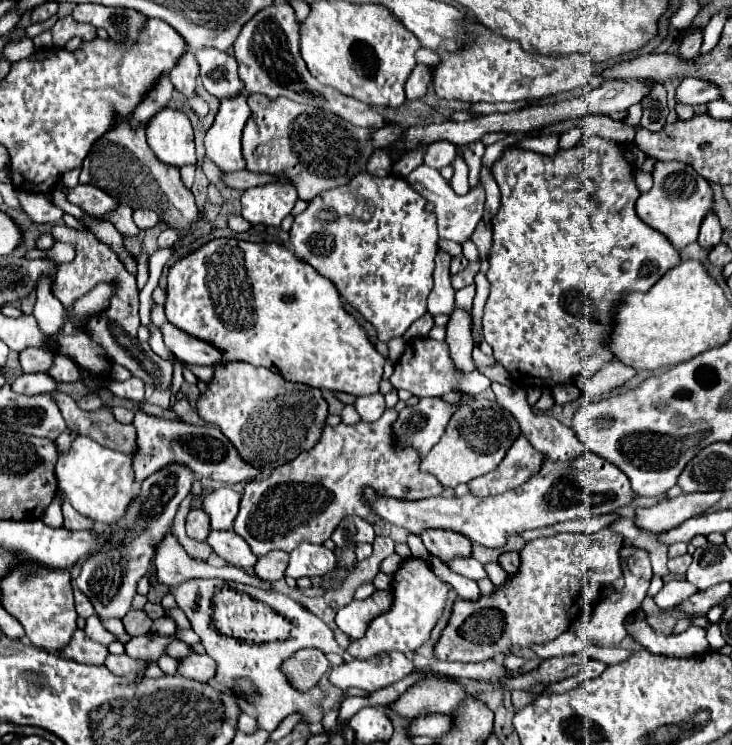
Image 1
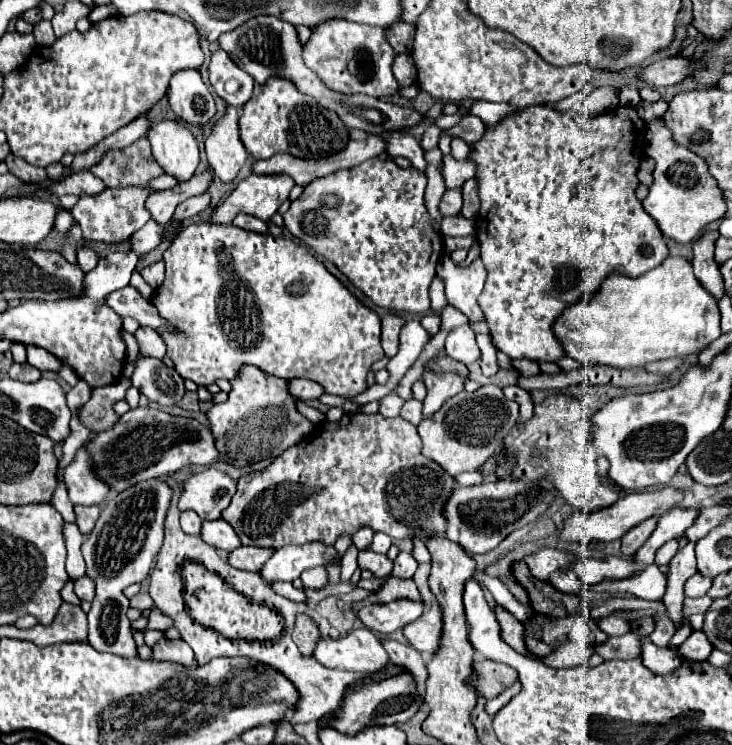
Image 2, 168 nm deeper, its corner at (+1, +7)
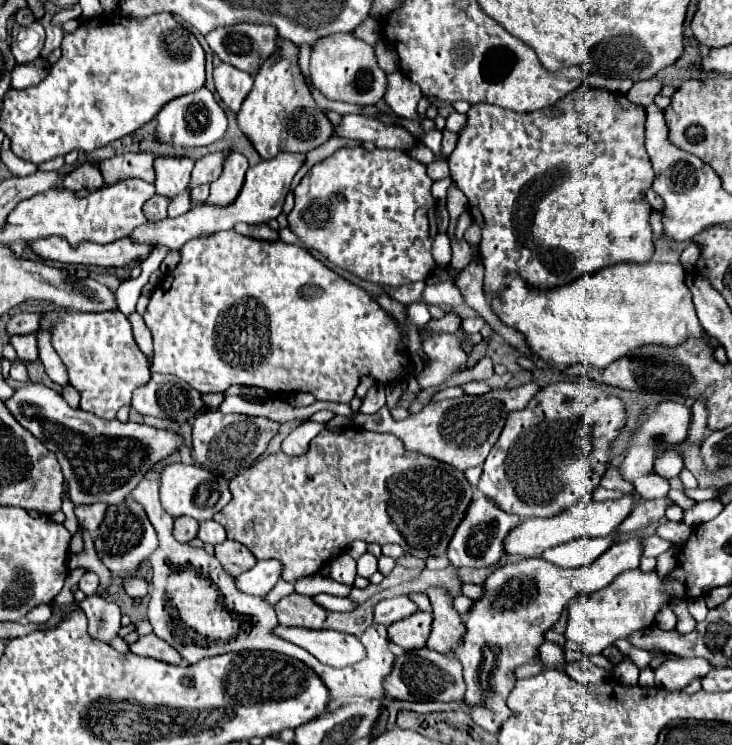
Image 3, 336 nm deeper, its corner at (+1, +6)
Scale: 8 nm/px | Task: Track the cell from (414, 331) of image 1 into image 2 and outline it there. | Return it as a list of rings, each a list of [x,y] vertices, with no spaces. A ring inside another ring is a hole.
[[[424,314],[420,322],[428,330],[430,336],[436,336],[438,334],[438,330],[440,330],[440,316],[438,314]]]

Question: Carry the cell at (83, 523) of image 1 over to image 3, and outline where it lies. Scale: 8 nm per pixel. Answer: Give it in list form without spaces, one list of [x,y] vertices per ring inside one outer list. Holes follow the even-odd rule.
[[[90,503],[90,505],[76,505],[74,513],[76,513],[76,517],[78,517],[78,523],[80,523],[90,535],[96,535],[98,525],[102,523],[106,509],[108,509],[106,503]]]

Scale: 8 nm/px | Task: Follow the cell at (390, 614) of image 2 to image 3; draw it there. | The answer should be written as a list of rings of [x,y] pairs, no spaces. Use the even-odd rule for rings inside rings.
[[[394,597],[394,599],[386,599],[380,601],[374,607],[374,623],[380,623],[384,627],[406,619],[410,615],[414,615],[418,611],[418,607],[408,599],[408,597]]]

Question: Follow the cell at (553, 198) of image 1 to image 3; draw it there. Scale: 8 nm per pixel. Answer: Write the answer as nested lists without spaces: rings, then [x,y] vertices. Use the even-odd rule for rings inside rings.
[[[582,85],[576,91],[568,93],[564,99],[560,99],[556,103],[556,107],[552,107],[552,111],[540,109],[540,111],[530,111],[530,113],[516,113],[516,111],[502,109],[502,107],[496,107],[490,103],[480,103],[480,105],[472,105],[466,115],[468,115],[468,125],[462,129],[462,133],[458,137],[458,145],[452,151],[452,155],[448,157],[448,165],[450,165],[450,175],[452,175],[454,183],[468,197],[468,211],[470,211],[472,219],[482,229],[482,241],[478,245],[478,251],[480,251],[480,259],[484,265],[484,277],[486,277],[484,291],[486,293],[492,291],[492,295],[500,295],[504,291],[504,287],[508,287],[512,283],[512,279],[514,279],[512,275],[524,279],[526,285],[530,285],[534,289],[552,289],[552,287],[570,283],[582,275],[596,273],[610,265],[648,263],[652,259],[654,239],[652,239],[652,229],[648,225],[650,203],[642,197],[642,191],[648,189],[654,179],[650,157],[644,149],[644,121],[646,121],[644,107],[630,103],[624,95],[620,101],[618,95],[614,95],[610,91]],[[554,109],[558,109],[560,115],[556,115]],[[546,253],[556,255],[556,259],[546,261]]]

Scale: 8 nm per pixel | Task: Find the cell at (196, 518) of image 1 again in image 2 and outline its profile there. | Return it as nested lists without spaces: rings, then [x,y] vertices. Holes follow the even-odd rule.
[[[192,510],[182,512],[182,516],[180,516],[180,524],[182,524],[182,530],[184,530],[186,534],[194,534],[194,536],[200,534],[202,520],[200,520],[200,516],[198,516],[196,512],[192,512]]]

